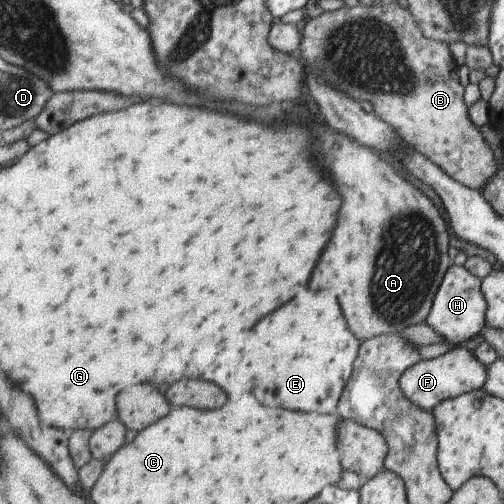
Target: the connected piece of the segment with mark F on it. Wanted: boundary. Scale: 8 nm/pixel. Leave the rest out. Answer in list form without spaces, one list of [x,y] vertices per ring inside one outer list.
[[[463,345],[455,346],[449,352],[431,360],[417,362],[398,379],[399,390],[402,390],[403,396],[427,412],[432,412],[439,402],[481,388],[483,382],[486,382],[486,366],[475,360],[472,352]]]

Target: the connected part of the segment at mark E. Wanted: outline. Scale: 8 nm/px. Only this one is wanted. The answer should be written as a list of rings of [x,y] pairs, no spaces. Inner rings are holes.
[[[303,290],[279,312],[263,318],[263,322],[255,326],[255,334],[235,334],[235,338],[227,338],[227,356],[221,360],[219,366],[227,366],[231,378],[219,378],[217,384],[223,386],[223,390],[227,390],[229,398],[233,400],[237,400],[237,396],[243,396],[245,392],[253,392],[257,386],[265,386],[263,392],[269,394],[269,398],[265,400],[275,402],[281,408],[337,415],[339,402],[351,381],[357,350],[359,340],[351,334],[347,326],[337,294],[333,290]]]

